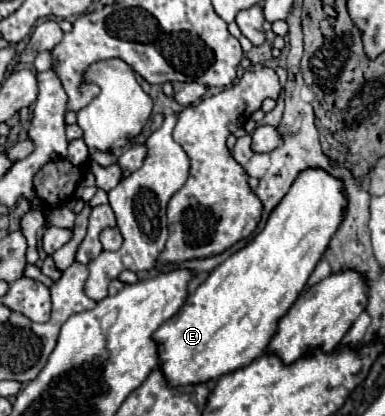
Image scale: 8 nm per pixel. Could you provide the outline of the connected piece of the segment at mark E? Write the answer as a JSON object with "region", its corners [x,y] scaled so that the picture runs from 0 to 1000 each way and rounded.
{"region":[[[795,404],[769,423],[753,462],[743,462],[743,471],[722,486],[722,500],[701,510],[686,553],[551,649],[509,702],[494,707],[504,712],[504,731],[478,731],[405,793],[400,817],[416,827],[416,875],[442,928],[551,918],[613,885],[649,875],[691,846],[722,793],[722,774],[769,726],[821,635],[842,615],[857,572],[873,563],[888,534],[899,495],[899,447],[883,428],[836,404]]]}

